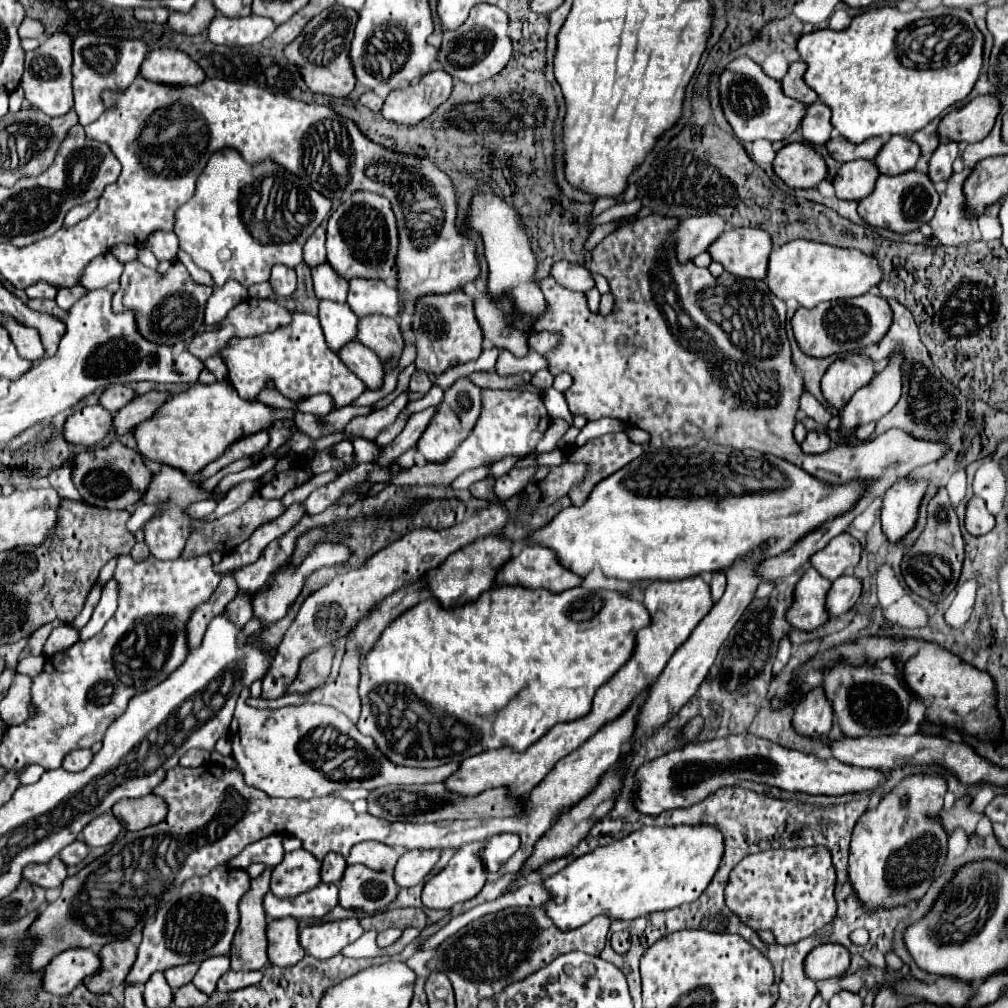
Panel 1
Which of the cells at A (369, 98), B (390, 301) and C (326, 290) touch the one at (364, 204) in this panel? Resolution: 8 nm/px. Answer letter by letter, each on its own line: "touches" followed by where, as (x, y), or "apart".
A: apart
B: touches (368, 278)
C: touches (336, 271)

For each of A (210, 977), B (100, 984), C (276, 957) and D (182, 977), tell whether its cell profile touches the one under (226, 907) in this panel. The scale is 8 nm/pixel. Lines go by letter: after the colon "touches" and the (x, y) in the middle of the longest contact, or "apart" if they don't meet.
A: touches (214, 956)
B: touches (132, 965)
C: apart
D: touches (182, 964)

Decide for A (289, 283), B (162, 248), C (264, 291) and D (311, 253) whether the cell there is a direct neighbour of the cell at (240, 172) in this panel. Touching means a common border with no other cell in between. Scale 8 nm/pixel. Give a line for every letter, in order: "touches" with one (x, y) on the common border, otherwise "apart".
A: touches (278, 263)
B: touches (178, 239)
C: touches (256, 283)
D: touches (306, 241)

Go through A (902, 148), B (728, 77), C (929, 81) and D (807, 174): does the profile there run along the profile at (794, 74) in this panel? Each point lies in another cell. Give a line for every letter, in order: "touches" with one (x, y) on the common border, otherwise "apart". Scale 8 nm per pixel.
A: apart
B: touches (791, 96)
C: touches (804, 79)
D: apart

